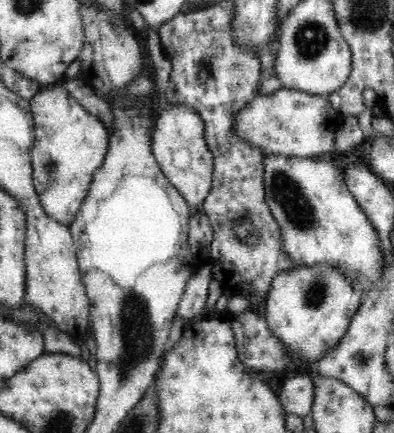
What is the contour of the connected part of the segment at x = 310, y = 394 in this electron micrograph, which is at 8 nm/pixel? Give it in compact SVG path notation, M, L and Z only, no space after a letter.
M296 374L285 381L279 400L284 411L293 416L305 417L309 414L315 397L312 378Z

